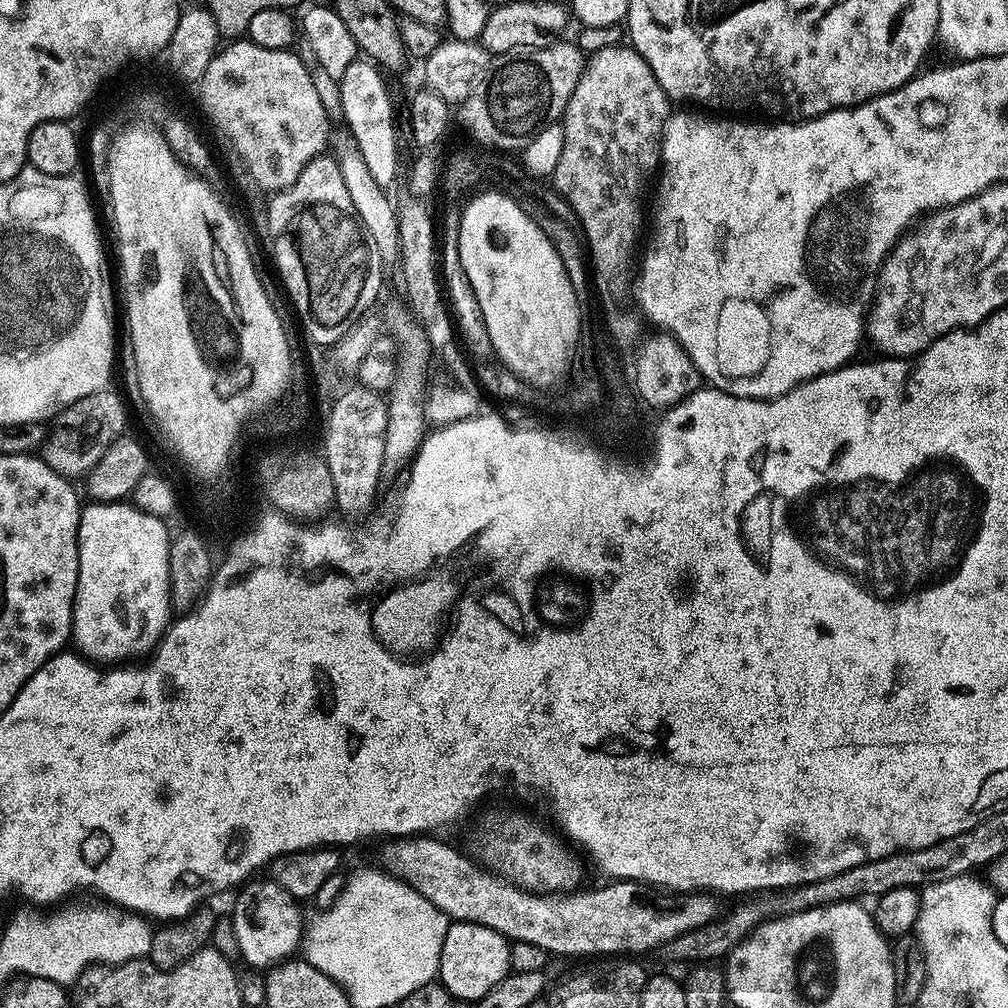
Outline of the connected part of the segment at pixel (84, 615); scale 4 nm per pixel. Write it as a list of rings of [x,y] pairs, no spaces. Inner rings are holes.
[[[88,502],[81,507],[80,525],[78,526],[78,534],[76,535],[76,545],[78,546],[78,586],[76,587],[76,597],[74,598],[74,606],[72,607],[72,634],[71,639],[76,640],[75,647],[87,659],[93,662],[101,662],[100,660],[112,660],[108,662],[122,662],[126,656],[140,656],[151,653],[159,644],[164,631],[168,629],[170,617],[173,615],[172,599],[168,593],[168,542],[170,531],[163,519],[153,518],[150,514],[140,511],[139,508],[128,502],[117,503],[97,503]],[[152,620],[160,620],[160,628],[156,628],[156,624],[152,624]]]

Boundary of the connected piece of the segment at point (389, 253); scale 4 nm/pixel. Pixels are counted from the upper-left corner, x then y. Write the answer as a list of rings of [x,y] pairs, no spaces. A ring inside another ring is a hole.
[[[346,126],[332,128],[327,133],[326,144],[330,154],[336,160],[338,170],[342,172],[342,182],[346,182],[346,191],[350,194],[350,202],[354,202],[354,210],[366,226],[370,238],[374,238],[374,246],[378,246],[378,254],[386,262],[396,262],[400,259],[400,235],[398,234],[398,211],[395,203],[391,204],[384,194],[385,189],[370,175],[366,167],[366,158],[362,158],[362,150],[358,150],[358,142],[354,142],[354,134]]]

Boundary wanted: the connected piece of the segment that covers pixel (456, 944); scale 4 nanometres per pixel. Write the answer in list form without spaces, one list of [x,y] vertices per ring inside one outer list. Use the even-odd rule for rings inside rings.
[[[470,922],[449,923],[442,942],[439,983],[458,1000],[481,1000],[510,975],[510,941],[490,926]]]

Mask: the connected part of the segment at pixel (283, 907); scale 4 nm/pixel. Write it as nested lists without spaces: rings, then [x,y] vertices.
[[[253,879],[235,893],[236,905],[230,911],[234,934],[241,946],[243,963],[253,964],[253,969],[268,970],[293,955],[306,936],[306,919],[300,913],[301,905],[287,893],[275,879]]]

